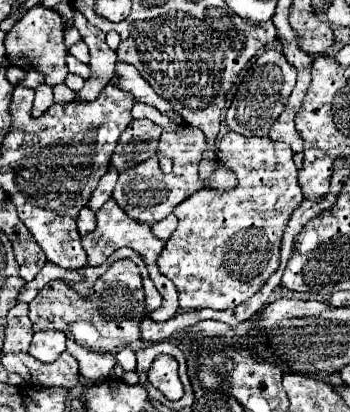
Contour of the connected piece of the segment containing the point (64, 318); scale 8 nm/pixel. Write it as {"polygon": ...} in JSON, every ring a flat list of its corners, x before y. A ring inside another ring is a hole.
{"polygon":[[130,260,114,262,108,274,96,282,90,298,80,298,62,280,52,280,30,302,30,320,34,322,34,332,60,330,76,344,92,348,94,352,112,352,136,342,140,336,140,318,144,316,142,278,138,266]]}

